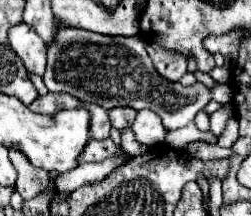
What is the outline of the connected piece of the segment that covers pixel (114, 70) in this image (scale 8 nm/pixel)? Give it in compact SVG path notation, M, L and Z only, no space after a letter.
M59 24L55 38L47 48L47 70L43 82L49 92L65 92L75 96L79 102L99 104L105 110L117 106L153 110L159 114L165 130L179 130L193 122L195 114L211 102L211 90L201 82L185 88L179 82L167 82L155 70L145 46L147 42L141 36L103 38L95 32L71 30Z

